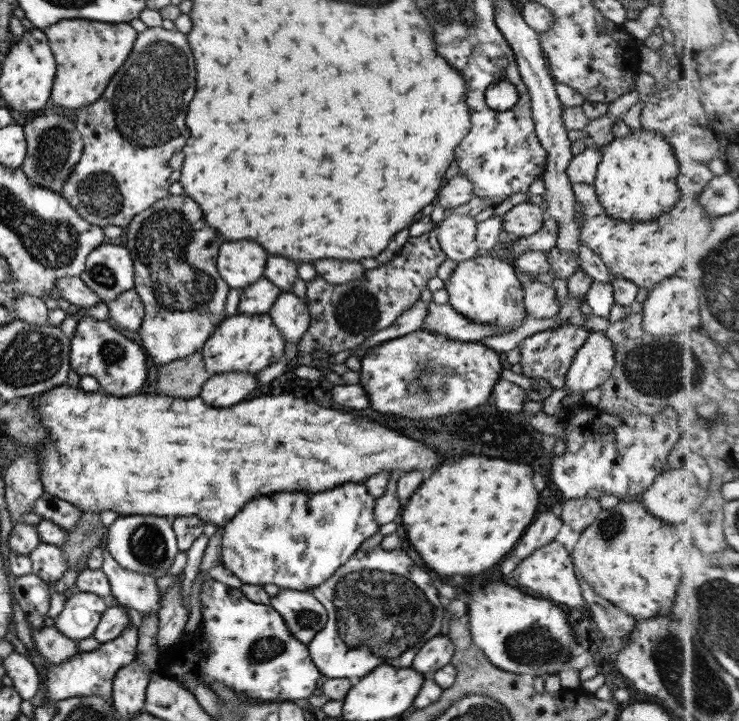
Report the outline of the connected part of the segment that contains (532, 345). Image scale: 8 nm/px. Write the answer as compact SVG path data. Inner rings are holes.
M564 324L528 336L518 344L522 356L519 363L522 366L522 374L528 378L545 378L555 389L564 387L572 360L585 344L585 338L589 334L590 330L586 327Z

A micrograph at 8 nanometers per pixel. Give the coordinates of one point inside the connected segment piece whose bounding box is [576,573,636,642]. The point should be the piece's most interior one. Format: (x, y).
(615, 624)

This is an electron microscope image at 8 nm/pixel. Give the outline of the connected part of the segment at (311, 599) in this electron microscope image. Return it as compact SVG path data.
M281 589L270 606L280 613L289 631L307 645L329 619L326 607L308 591Z

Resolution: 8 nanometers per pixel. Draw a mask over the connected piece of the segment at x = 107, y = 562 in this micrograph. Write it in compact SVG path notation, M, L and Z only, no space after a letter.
M107 551L103 553L102 572L108 577L111 594L120 605L139 613L159 612L164 593L152 575L122 568Z

